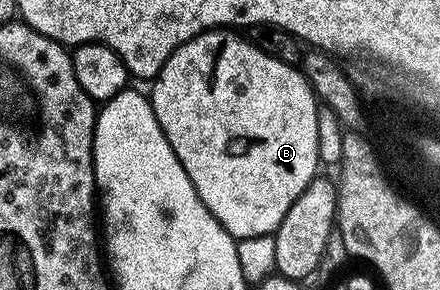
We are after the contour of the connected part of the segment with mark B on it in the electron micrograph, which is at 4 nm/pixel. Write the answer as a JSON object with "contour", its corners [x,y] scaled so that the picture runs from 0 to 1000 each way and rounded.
{"contour":[[[498,93],[468,103],[436,138],[416,145],[411,162],[395,172],[395,190],[375,210],[373,231],[366,234],[359,262],[348,276],[345,293],[350,300],[345,314],[341,310],[341,338],[357,417],[373,452],[393,528],[409,548],[420,597],[436,617],[450,683],[475,724],[480,748],[493,755],[523,803],[525,817],[548,824],[625,807],[664,700],[720,607],[727,583],[720,445],[720,397],[727,362],[698,262],[675,228],[668,234],[607,190],[605,179],[534,114],[539,114],[534,103]]]}

